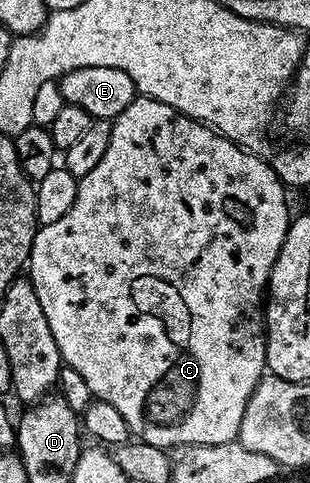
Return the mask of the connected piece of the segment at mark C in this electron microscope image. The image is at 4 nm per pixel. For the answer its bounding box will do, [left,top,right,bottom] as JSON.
[27,96,291,448]

